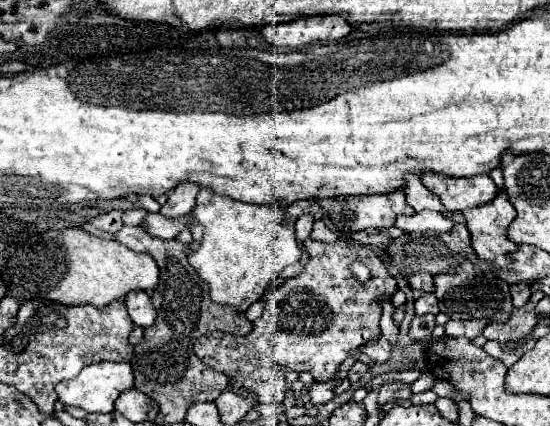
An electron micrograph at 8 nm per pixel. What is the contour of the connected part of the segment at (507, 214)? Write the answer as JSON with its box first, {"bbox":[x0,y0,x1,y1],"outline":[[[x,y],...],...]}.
{"bbox":[462,189,516,271],"outline":[[[504,189],[488,205],[472,207],[462,211],[468,221],[468,231],[472,239],[474,253],[492,263],[494,269],[506,271],[510,267],[510,253],[516,251],[516,245],[506,237],[508,225],[516,215],[516,209],[504,195]]]}

